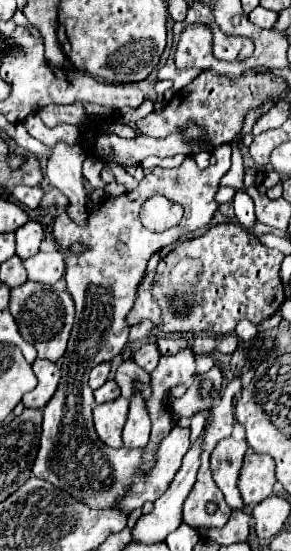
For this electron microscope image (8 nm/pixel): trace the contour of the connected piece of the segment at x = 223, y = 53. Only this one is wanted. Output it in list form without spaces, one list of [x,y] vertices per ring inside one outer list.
[[[212,24],[212,30],[216,32],[216,58],[218,58],[218,60],[226,60],[226,62],[244,62],[246,58],[252,56],[254,46],[252,46],[252,42],[250,42],[248,38],[242,38],[242,36],[226,38],[218,28],[214,28],[214,24]]]

